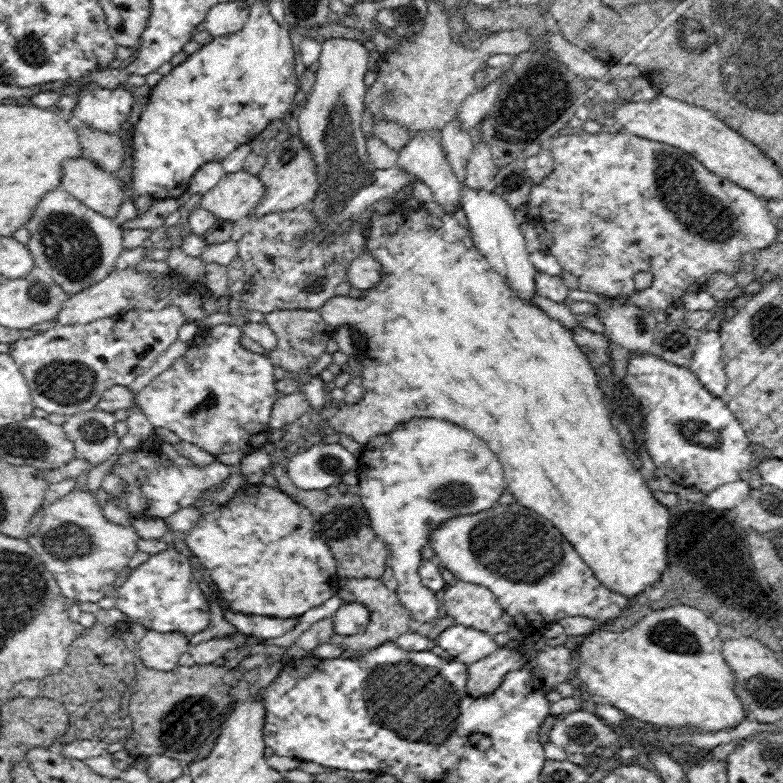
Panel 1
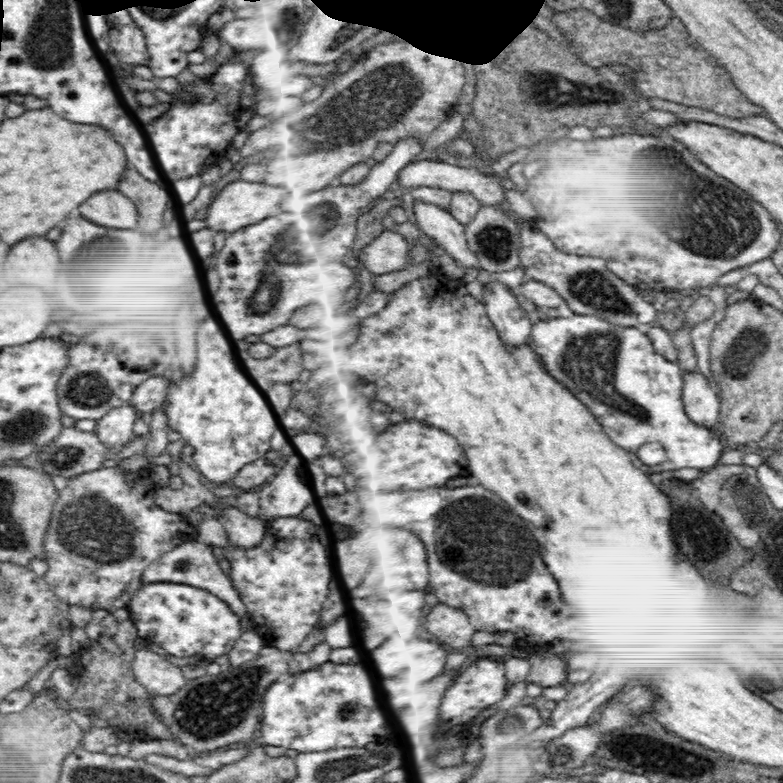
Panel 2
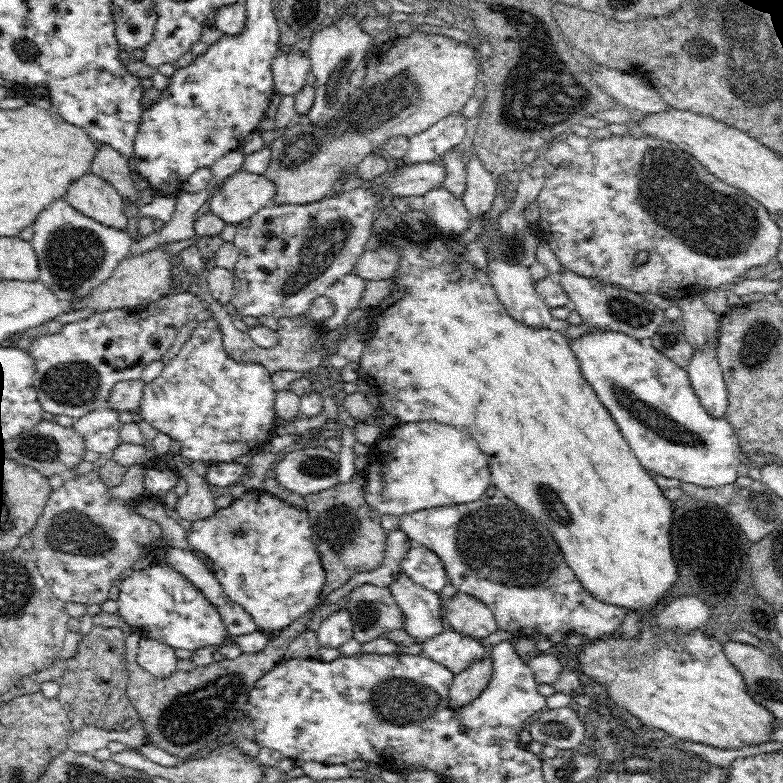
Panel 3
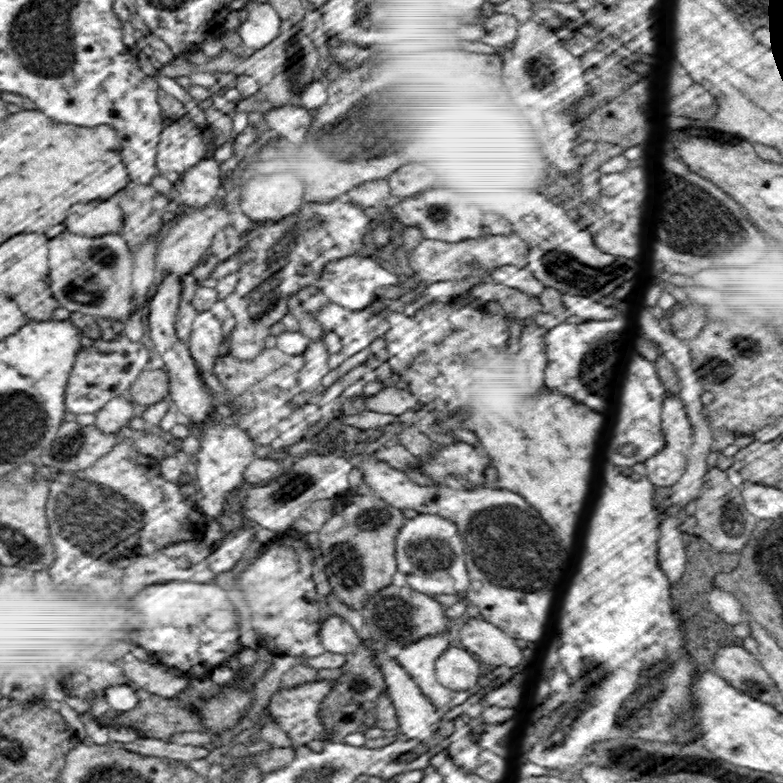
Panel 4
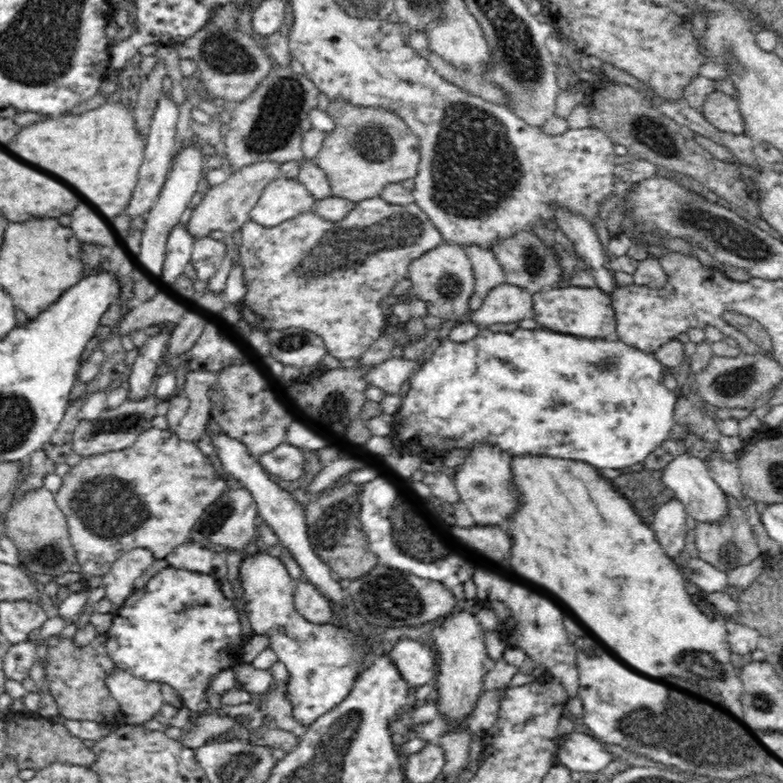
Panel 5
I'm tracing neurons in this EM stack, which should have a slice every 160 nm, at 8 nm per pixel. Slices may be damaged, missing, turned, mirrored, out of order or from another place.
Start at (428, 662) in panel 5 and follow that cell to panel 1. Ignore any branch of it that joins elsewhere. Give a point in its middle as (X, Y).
(467, 645)

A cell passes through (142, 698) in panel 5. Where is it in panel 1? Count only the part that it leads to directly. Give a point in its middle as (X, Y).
(159, 651)

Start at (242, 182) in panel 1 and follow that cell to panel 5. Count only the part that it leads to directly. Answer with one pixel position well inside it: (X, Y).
(282, 200)

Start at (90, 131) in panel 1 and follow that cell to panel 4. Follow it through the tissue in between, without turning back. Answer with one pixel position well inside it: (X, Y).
(143, 206)

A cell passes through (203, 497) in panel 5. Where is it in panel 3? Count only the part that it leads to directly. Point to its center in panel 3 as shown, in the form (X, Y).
(86, 542)

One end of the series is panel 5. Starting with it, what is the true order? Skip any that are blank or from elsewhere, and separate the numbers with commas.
5, 4, 2, 3, 1

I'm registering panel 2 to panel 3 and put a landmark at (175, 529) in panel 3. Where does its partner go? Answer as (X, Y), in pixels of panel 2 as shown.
(185, 533)

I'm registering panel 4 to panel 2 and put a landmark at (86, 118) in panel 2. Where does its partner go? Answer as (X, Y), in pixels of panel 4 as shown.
(75, 117)

